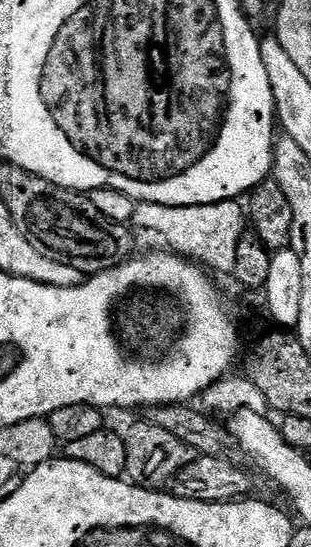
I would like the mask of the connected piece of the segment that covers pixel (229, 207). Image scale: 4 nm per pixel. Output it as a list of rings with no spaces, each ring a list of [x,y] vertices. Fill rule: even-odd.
[[[236,201],[197,207],[167,207],[157,203],[137,202],[134,207],[134,223],[137,228],[145,227],[161,235],[175,254],[185,256],[213,272],[231,273],[234,269],[234,253],[238,253],[238,241],[246,230],[246,211]]]

